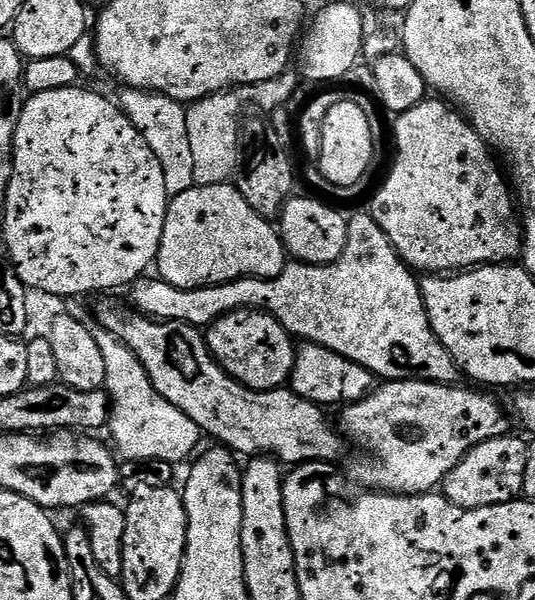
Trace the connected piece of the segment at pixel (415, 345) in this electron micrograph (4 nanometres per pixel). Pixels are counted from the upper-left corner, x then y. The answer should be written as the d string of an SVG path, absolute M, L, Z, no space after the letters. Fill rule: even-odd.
M367 210L350 213L345 250L341 258L337 258L332 264L291 262L281 275L272 280L255 280L252 276L247 276L243 280L210 284L208 288L178 288L158 278L147 279L140 279L130 289L130 292L132 291L130 303L153 320L185 322L202 329L230 312L244 310L267 312L274 320L281 322L281 326L286 332L290 332L292 337L325 346L349 358L349 362L369 370L380 381L424 380L434 384L458 385L461 380L459 367L449 354L449 350L445 350L437 334L433 334L416 273L403 263L393 242L389 242L385 230L377 226L377 222Z

